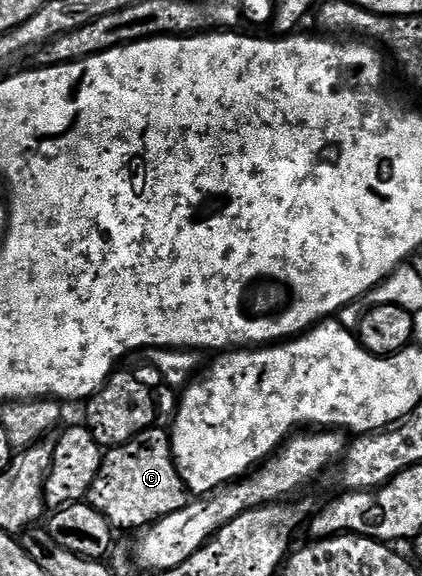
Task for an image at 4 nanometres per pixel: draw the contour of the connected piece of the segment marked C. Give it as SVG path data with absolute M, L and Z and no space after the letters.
M158 429L145 430L124 444L109 447L102 455L100 472L86 493L85 501L119 531L149 528L192 501L192 495L174 463L169 433Z

